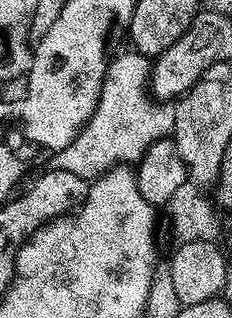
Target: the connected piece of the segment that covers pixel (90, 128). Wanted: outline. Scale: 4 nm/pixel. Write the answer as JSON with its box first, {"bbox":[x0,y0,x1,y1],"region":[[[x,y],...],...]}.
{"bbox":[54,51,175,183],"region":[[[134,51],[114,54],[108,60],[97,107],[77,139],[55,156],[54,168],[81,175],[90,183],[117,165],[138,163],[153,143],[174,134],[175,105],[156,99],[149,88],[152,64],[152,58]]]}

